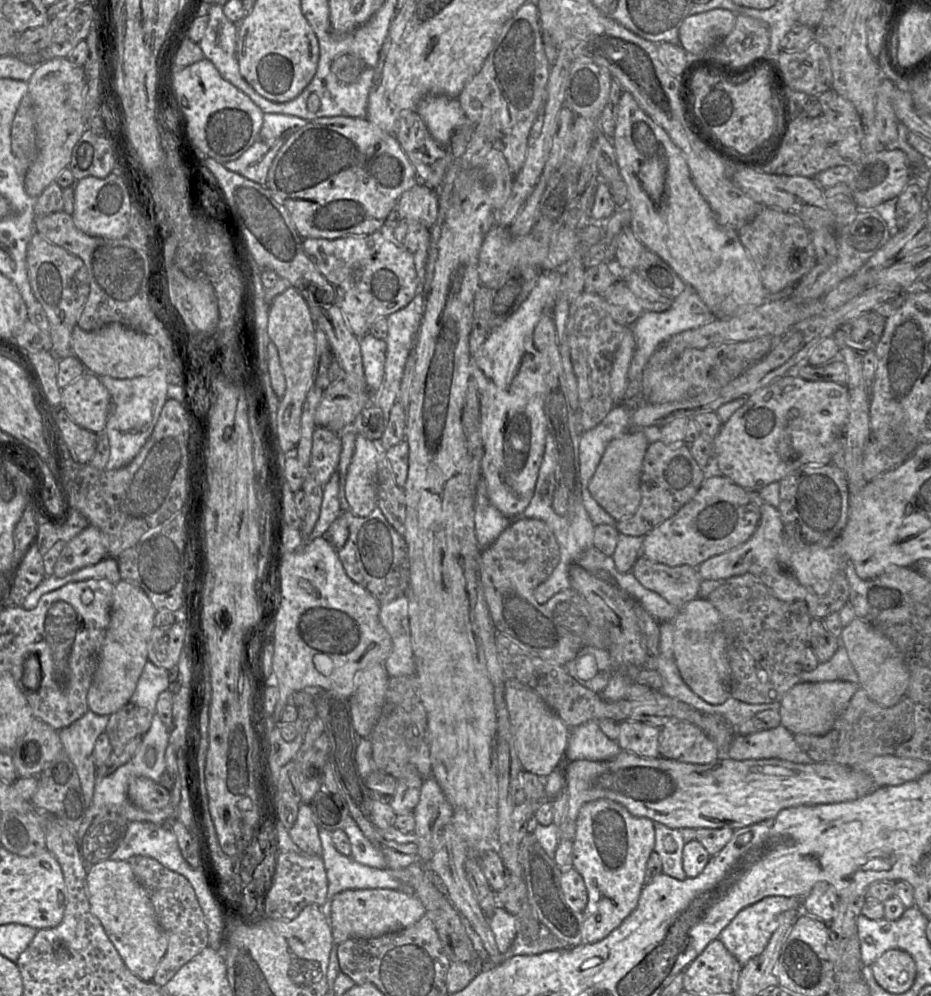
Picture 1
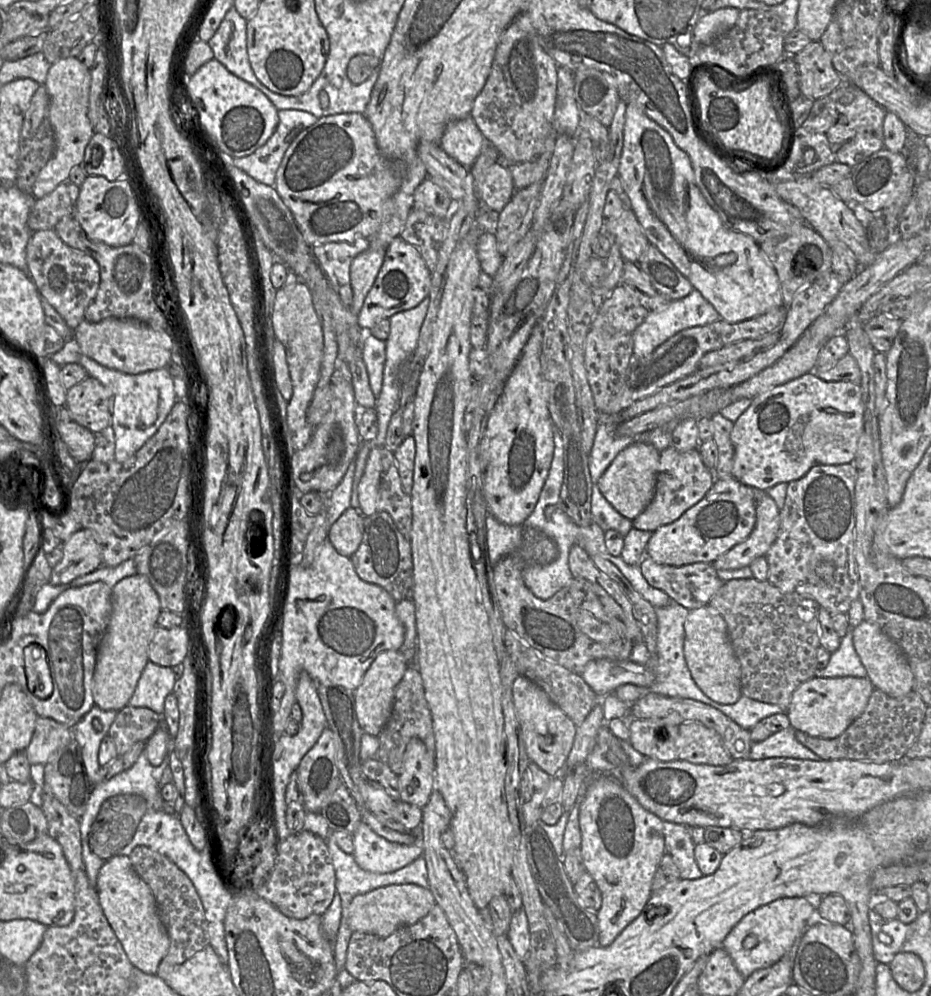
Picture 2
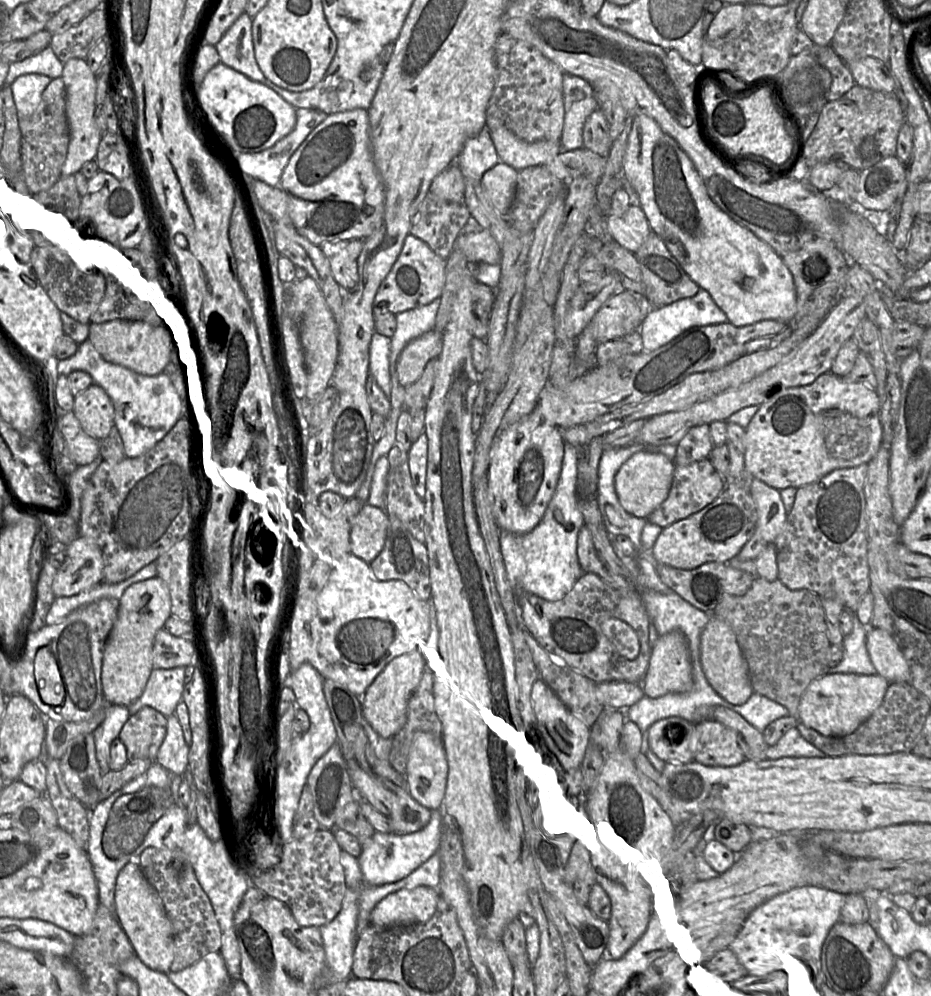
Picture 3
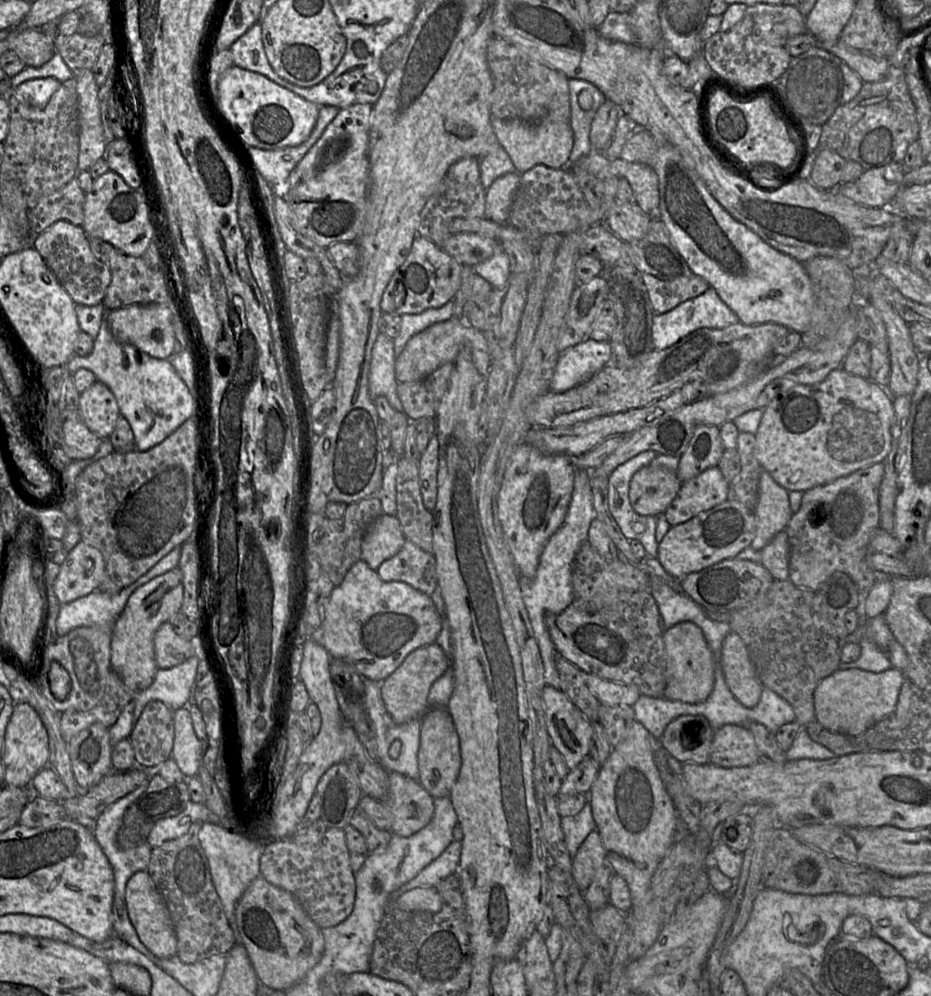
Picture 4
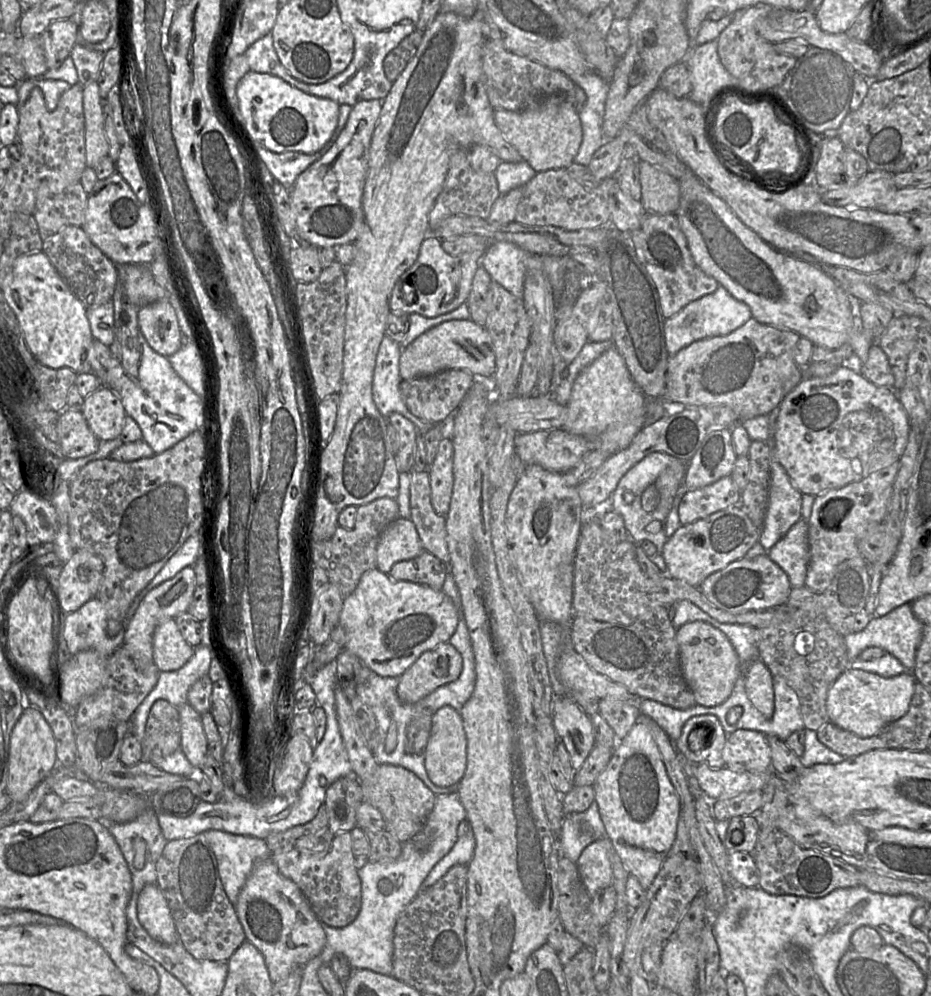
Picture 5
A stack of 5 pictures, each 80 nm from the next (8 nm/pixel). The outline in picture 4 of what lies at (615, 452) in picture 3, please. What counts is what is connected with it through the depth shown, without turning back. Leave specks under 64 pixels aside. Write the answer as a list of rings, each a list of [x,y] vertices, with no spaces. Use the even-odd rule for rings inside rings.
[[[644,451],[631,458],[627,462],[618,466],[608,477],[606,495],[609,502],[609,509],[613,506],[615,501],[616,508],[624,505],[623,500],[629,499],[630,481],[633,475],[643,467],[652,465],[657,457],[666,457],[655,451]]]

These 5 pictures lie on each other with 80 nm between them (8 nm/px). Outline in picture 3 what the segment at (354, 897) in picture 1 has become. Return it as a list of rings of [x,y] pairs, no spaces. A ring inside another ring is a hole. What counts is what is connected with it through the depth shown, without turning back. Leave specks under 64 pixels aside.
[[[419,886],[387,895],[372,910],[369,923],[394,927],[428,921],[436,912],[440,894],[437,888]]]

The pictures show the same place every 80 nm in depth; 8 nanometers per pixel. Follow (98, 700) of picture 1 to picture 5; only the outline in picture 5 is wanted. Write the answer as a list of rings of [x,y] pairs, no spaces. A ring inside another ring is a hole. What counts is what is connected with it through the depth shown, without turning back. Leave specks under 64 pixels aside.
[[[192,566],[179,571],[173,578],[166,580],[150,590],[134,614],[128,619],[124,627],[123,647],[128,650],[137,669],[155,666],[153,659],[153,635],[156,627],[168,619],[175,619],[187,611],[196,587],[196,576]]]

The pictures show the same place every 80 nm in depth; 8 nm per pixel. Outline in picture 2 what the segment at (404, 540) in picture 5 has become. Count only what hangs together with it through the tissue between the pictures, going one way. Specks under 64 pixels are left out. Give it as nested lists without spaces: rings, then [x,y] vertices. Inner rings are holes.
[[[349,508],[330,527],[327,540],[340,554],[351,557],[363,538],[364,515]]]

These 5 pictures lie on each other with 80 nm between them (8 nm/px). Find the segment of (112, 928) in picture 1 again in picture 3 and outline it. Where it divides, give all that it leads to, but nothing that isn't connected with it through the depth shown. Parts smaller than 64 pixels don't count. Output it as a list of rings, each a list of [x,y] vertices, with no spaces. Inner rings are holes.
[[[127,863],[119,872],[114,894],[114,916],[127,935],[134,954],[149,968],[168,973],[174,960],[174,931],[162,899],[141,867]]]

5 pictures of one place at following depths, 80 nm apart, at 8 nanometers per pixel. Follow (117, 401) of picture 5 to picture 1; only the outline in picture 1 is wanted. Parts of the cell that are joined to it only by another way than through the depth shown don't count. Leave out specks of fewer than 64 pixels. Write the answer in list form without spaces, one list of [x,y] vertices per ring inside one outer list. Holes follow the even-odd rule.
[[[89,371],[61,389],[61,408],[78,426],[98,434],[105,430],[111,397],[99,377]]]

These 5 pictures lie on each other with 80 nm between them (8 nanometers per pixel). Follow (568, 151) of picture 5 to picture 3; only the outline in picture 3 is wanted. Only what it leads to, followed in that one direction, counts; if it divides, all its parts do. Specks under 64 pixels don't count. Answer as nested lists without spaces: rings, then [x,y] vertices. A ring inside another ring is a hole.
[[[504,127],[492,129],[489,133],[500,163],[518,172],[531,166],[545,166],[563,150],[559,140],[529,143]]]

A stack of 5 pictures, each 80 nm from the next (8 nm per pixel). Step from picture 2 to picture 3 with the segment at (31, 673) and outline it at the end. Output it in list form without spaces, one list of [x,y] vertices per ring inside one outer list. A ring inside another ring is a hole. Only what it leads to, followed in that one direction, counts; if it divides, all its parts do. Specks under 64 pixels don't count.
[[[48,648],[38,649],[34,658],[34,668],[39,694],[46,702],[52,704],[58,695],[58,686],[62,686],[62,681]]]

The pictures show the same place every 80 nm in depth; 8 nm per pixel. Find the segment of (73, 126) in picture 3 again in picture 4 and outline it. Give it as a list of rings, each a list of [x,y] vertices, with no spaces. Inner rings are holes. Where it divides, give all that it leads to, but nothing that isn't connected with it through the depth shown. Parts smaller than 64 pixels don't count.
[[[91,70],[74,73],[77,82],[79,155],[78,171],[87,171],[96,161],[103,157],[106,142],[103,137],[98,90]]]

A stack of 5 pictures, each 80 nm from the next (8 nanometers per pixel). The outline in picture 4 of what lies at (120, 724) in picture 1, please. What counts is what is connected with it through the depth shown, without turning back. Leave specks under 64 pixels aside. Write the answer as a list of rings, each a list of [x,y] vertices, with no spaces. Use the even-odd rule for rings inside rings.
[[[159,700],[148,703],[128,737],[134,749],[136,766],[153,767],[169,759],[173,749],[174,736],[174,710]]]

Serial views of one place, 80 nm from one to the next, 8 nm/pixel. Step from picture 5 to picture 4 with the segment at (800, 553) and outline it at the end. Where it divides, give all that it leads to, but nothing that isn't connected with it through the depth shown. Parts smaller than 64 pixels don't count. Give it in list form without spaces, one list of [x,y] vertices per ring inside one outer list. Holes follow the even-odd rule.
[[[778,533],[763,549],[761,564],[775,580],[789,580],[789,542],[787,534]]]

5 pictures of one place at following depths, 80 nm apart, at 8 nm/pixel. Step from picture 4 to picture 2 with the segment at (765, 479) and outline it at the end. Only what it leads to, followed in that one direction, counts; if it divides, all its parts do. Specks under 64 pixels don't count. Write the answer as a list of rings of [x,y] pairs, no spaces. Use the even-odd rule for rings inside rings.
[[[752,488],[756,502],[756,525],[750,536],[719,556],[712,565],[717,571],[749,566],[755,559],[766,556],[780,529],[780,509],[767,491]]]

